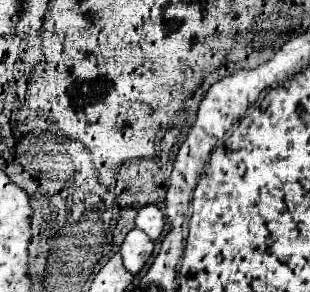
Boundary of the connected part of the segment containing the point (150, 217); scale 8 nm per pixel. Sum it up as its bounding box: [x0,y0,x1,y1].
[136,204,164,240]

